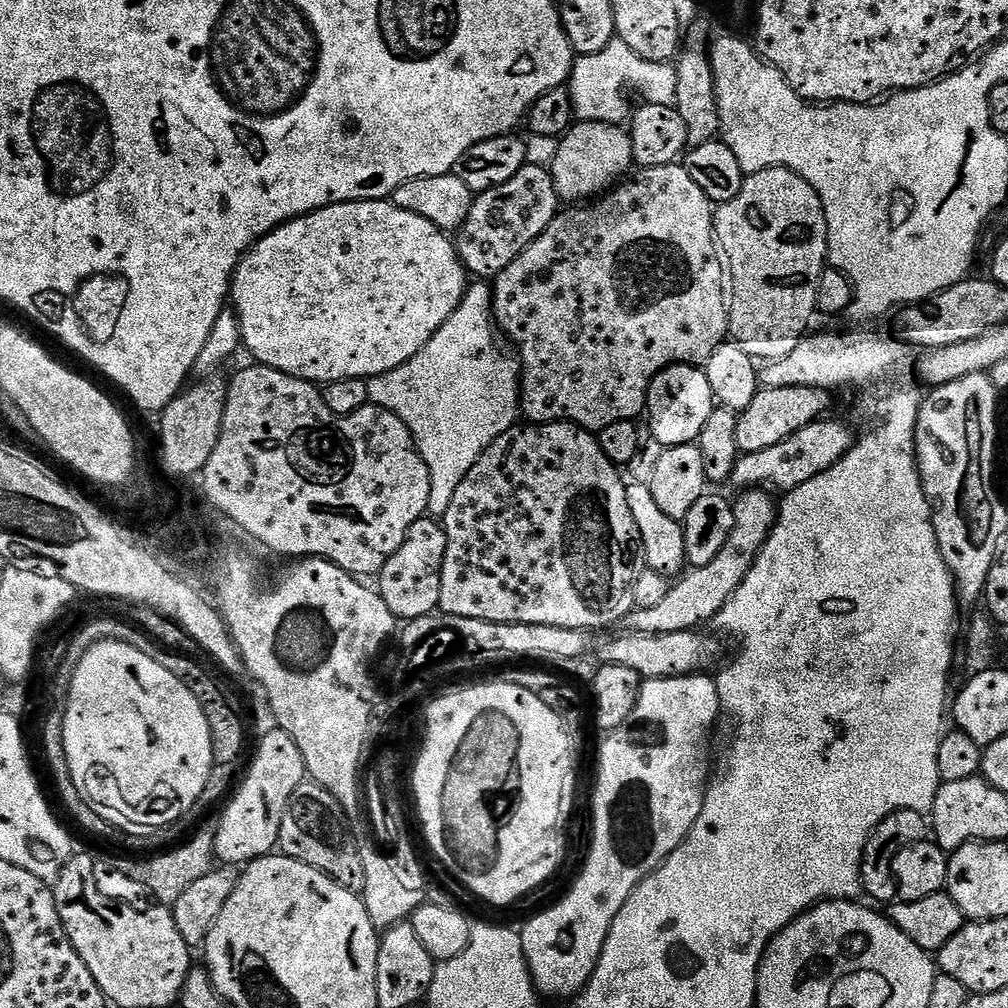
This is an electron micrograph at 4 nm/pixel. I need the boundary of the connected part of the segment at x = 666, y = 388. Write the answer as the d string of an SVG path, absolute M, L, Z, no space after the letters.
M672 364L663 368L652 379L648 391L646 417L653 440L657 440L661 449L695 444L702 434L702 426L706 426L706 418L710 418L714 407L710 382L706 378L703 367L695 364Z

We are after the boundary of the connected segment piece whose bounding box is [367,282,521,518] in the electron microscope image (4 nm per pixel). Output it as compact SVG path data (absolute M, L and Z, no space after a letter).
M476 282L465 292L458 310L450 314L434 338L430 338L430 342L426 342L426 346L418 350L414 358L386 374L367 377L369 401L379 408L390 410L402 418L402 422L406 422L418 454L422 454L422 462L426 462L426 470L430 470L428 512L433 517L444 517L450 506L450 498L454 498L454 490L458 490L458 482L470 474L474 462L478 462L482 453L498 437L506 434L506 430L517 427L521 415L520 366L500 349L496 336L498 329L492 314L492 289L487 283Z

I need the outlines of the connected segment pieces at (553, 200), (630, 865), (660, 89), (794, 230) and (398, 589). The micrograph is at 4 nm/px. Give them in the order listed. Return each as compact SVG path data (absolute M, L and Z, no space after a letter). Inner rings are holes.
M529 163L525 164L522 170L518 170L518 174L510 178L510 182L502 182L502 186L494 186L494 190L479 193L473 199L472 209L466 222L454 236L456 253L464 263L464 271L481 281L491 281L502 270L506 270L506 266L510 266L510 262L514 262L514 258L518 258L518 254L522 254L522 250L530 246L530 242L540 237L542 230L550 226L561 204L561 198L556 193L556 187L552 181L551 171Z
M708 674L671 676L644 680L630 718L603 737L600 765L596 768L596 789L590 799L596 804L596 848L588 860L588 872L576 884L576 892L561 895L557 904L540 912L525 928L519 929L520 941L532 981L541 997L571 1001L587 988L598 966L598 958L606 946L610 926L618 918L618 910L626 906L630 894L648 875L667 860L669 854L690 834L698 814L702 814L704 796L708 793L712 756L708 747L712 740L708 731L722 716L720 695L715 679Z
M619 38L614 39L610 42L610 46L606 46L606 50L598 50L598 54L579 57L573 63L572 74L566 87L572 99L572 111L577 121L619 125L624 111L626 111L625 116L629 111L624 97L628 92L626 84L632 84L632 80L636 80L635 95L643 103L673 106L676 91L675 67L646 62L638 58L638 54L630 50L630 46L624 48L624 45L626 42L622 42ZM640 80L644 80L644 84L640 84ZM648 80L652 80L652 84L648 84Z
M767 168L761 172L745 175L742 190L738 190L738 198L730 198L730 202L719 205L715 209L712 218L712 230L716 233L716 243L726 261L726 272L730 277L728 330L731 339L740 344L742 350L746 350L746 354L750 354L753 360L757 362L771 362L786 358L786 354L793 352L809 331L808 323L811 322L812 315L817 315L820 275L824 273L828 258L828 223L826 222L824 207L814 190L814 186L810 186L810 182L806 182L797 172L792 172L788 168Z
M436 518L414 522L398 550L388 559L378 574L378 591L382 602L390 606L397 621L411 622L431 616L440 607L442 594L442 566L446 558L446 534L443 523Z

